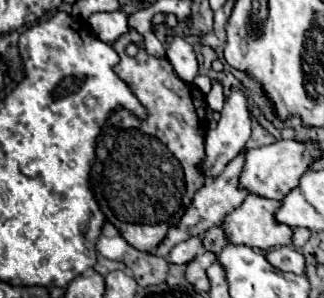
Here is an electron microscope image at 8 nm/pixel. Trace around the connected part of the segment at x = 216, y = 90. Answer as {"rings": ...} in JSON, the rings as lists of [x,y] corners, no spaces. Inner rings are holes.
{"rings":[[[213,81],[213,87],[207,95],[207,105],[213,109],[213,111],[221,111],[223,109],[223,103],[225,103],[225,95],[223,95],[223,85],[219,81]]]}

